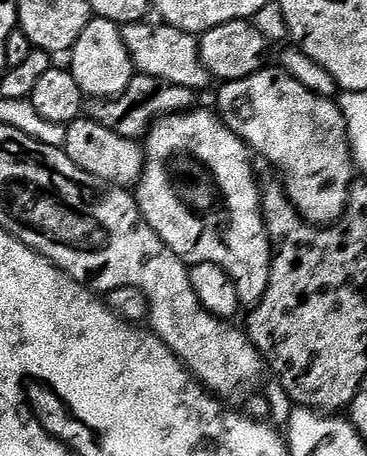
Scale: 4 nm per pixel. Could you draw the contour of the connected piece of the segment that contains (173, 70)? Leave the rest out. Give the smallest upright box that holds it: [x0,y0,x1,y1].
[121,22,212,90]

